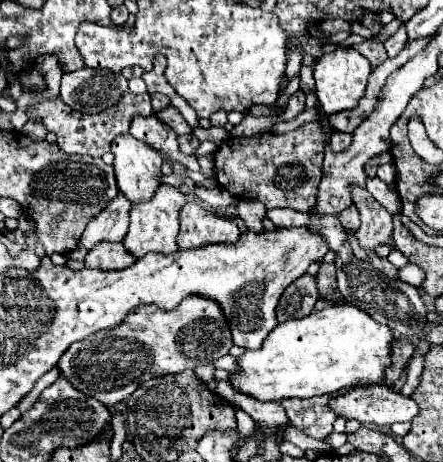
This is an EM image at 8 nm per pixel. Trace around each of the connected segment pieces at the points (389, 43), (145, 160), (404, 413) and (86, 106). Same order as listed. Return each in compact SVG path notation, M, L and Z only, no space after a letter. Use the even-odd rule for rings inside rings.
M400 26L396 34L392 34L386 42L384 42L384 48L386 48L386 54L392 58L396 56L404 46L406 46L406 40L408 40L408 34L406 34L406 28Z
M120 134L110 146L114 154L114 170L118 188L136 204L150 200L158 190L162 154L150 150L146 142L138 142L130 134Z
M370 386L362 390L350 390L348 394L330 400L330 408L342 418L356 418L362 424L390 426L394 422L410 422L418 412L418 404L412 398L404 398L386 386Z
M82 68L74 74L64 74L60 82L60 98L70 108L82 112L82 114L98 114L110 106L114 106L120 96L128 90L128 80L122 74L114 74L110 70L94 70L94 68Z

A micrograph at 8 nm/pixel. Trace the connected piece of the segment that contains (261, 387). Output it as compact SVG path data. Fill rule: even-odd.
M340 304L326 306L320 312L314 312L300 320L290 320L286 324L278 324L264 340L260 350L244 352L238 358L238 372L228 374L228 382L240 394L246 394L260 402L280 402L284 398L312 398L330 392L338 392L340 388L354 388L358 384L382 384L384 370L390 366L390 342L394 340L388 326L378 324L366 312L356 306Z

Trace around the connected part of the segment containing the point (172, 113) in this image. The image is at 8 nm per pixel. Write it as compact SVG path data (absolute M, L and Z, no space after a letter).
M174 106L158 112L156 116L158 116L162 122L166 122L176 134L192 134L192 128L188 126L188 122L182 118L182 114L180 114Z

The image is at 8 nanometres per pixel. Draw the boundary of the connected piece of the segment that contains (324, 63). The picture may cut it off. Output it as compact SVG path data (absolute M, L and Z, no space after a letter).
M338 48L334 52L324 54L316 64L314 64L314 78L316 78L316 90L318 90L318 100L324 108L326 114L334 114L334 112L342 112L342 110L350 110L354 106L358 106L364 90L366 90L366 82L370 76L372 68L370 62L354 48Z

